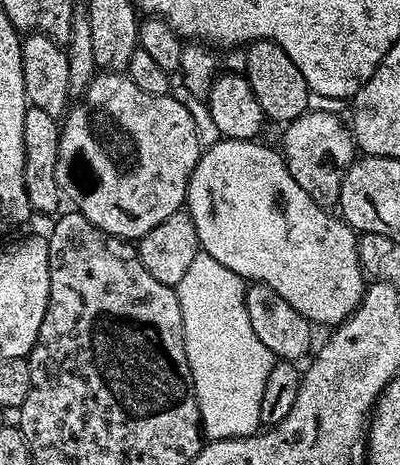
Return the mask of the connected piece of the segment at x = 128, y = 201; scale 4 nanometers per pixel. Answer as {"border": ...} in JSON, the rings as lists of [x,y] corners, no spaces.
{"border":[[[98,72],[88,84],[86,94],[81,97],[77,104],[69,107],[60,126],[62,135],[60,136],[60,152],[56,164],[58,185],[62,187],[63,195],[69,201],[70,198],[74,201],[73,209],[77,213],[83,214],[96,228],[100,228],[109,234],[115,234],[118,238],[137,240],[148,232],[152,232],[152,228],[156,228],[156,224],[161,224],[162,221],[168,220],[168,216],[172,216],[177,210],[183,209],[186,201],[186,189],[190,183],[192,172],[202,156],[204,146],[203,143],[198,143],[198,126],[194,123],[193,112],[180,99],[174,97],[170,94],[152,96],[149,92],[136,88],[136,84],[132,84],[132,80],[122,72]]]}

